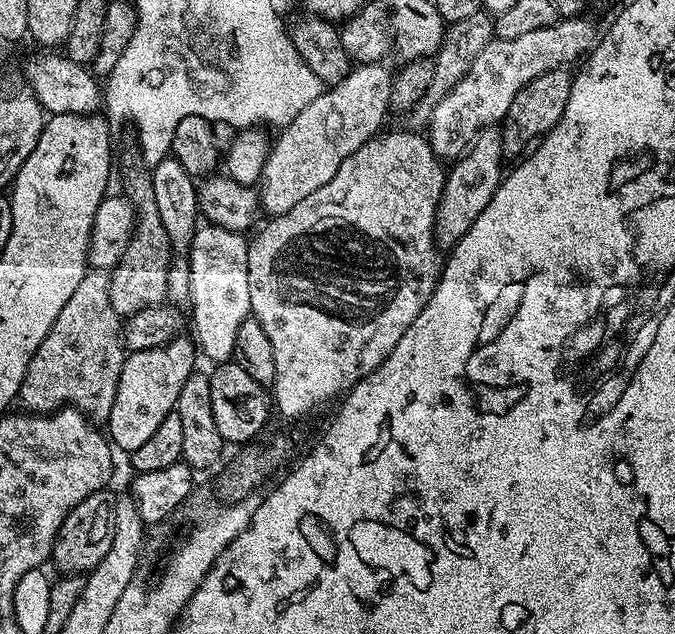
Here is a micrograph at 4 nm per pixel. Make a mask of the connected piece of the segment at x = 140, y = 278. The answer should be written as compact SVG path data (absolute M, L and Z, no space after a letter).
M147 171L136 172L132 176L136 184L126 191L127 199L134 205L136 227L132 233L132 241L128 244L126 254L111 269L110 306L122 318L138 314L150 306L165 303L168 295L168 279L172 265L173 250L170 246L170 234L166 234L166 226L162 226L162 218L158 214L158 206L152 193L152 177Z

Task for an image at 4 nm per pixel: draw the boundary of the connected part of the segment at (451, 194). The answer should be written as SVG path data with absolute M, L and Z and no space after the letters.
M493 126L481 130L472 139L468 151L447 169L432 231L436 247L441 253L451 252L453 246L462 238L462 234L466 234L466 230L474 226L474 218L478 218L478 214L482 214L482 210L490 206L490 198L494 198L502 179L500 160L504 159L500 129Z

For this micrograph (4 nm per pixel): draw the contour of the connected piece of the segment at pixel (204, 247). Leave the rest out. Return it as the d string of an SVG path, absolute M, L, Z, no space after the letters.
M205 223L197 227L192 244L188 247L188 265L190 266L190 332L194 343L213 365L227 364L234 354L234 338L238 338L238 326L252 311L250 306L250 278L248 277L248 246L249 241L234 230L226 230L217 224Z

